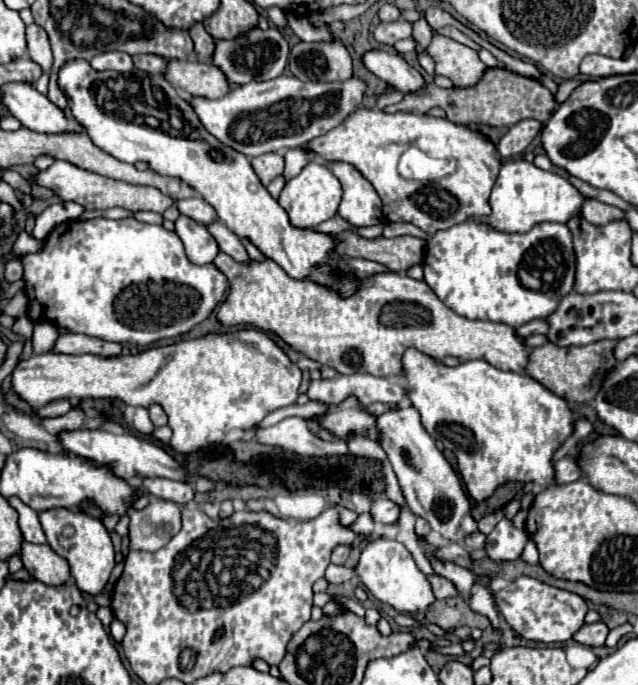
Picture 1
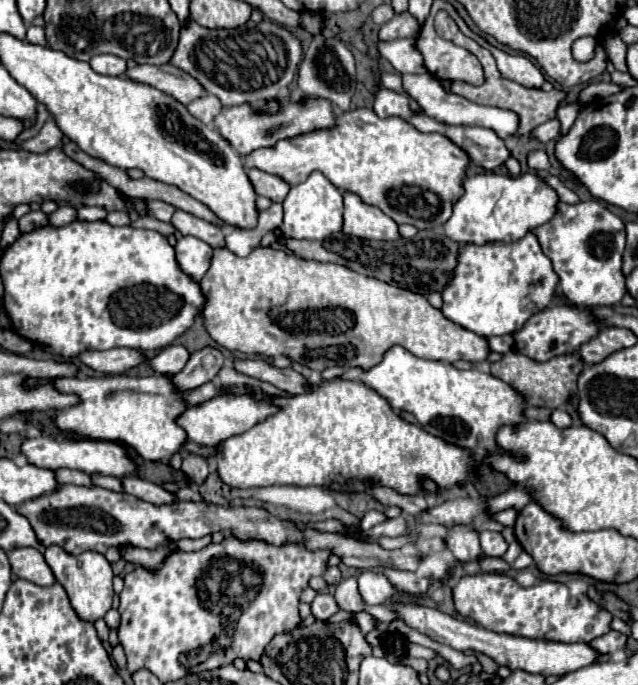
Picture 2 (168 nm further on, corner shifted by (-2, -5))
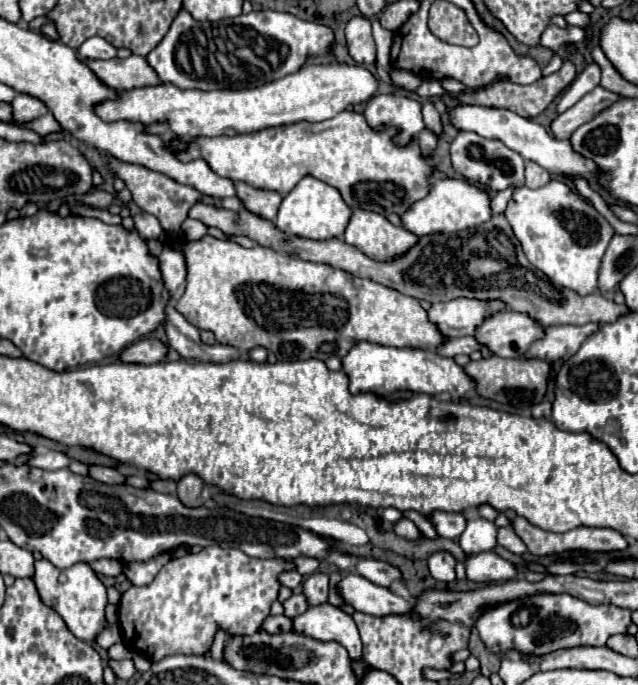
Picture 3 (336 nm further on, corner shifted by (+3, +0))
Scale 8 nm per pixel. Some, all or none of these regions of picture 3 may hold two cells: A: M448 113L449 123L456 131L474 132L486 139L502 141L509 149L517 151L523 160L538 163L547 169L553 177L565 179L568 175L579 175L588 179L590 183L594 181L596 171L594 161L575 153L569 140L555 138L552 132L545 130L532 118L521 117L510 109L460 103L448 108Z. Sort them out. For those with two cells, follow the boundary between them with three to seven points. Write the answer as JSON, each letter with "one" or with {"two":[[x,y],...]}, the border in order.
{"A":"one"}

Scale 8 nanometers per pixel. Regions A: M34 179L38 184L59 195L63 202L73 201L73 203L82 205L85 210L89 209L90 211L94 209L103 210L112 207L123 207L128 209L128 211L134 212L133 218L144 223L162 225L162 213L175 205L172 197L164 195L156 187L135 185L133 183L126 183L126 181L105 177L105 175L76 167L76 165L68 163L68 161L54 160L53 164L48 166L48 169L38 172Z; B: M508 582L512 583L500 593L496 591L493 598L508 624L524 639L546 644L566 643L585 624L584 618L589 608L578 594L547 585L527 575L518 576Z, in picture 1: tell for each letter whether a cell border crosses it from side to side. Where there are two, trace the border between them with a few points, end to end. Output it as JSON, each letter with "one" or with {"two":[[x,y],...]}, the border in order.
{"A":{"two":[[134,212],[136,210],[151,210],[161,214]]},"B":"one"}

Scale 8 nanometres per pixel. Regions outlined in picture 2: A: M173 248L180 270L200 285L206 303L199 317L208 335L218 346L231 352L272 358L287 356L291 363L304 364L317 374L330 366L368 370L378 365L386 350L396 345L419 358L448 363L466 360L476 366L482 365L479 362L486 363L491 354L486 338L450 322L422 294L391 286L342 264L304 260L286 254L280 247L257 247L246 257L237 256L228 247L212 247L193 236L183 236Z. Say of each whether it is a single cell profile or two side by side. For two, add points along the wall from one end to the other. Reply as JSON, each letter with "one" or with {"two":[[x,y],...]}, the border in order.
{"A":{"two":[[213,247],[209,265],[199,283]]}}

